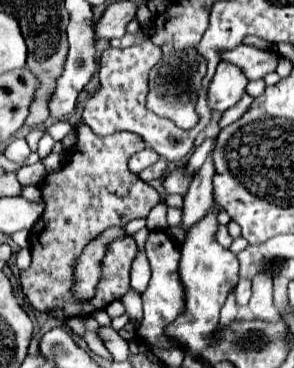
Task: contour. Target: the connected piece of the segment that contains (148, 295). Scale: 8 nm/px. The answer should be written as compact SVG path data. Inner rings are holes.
M150 232L148 242L146 242L146 252L148 252L148 260L150 260L150 270L152 270L152 278L148 282L148 288L142 292L142 302L144 302L144 316L142 316L142 324L138 328L138 338L140 342L158 346L158 348L180 348L184 350L178 342L170 340L164 330L170 322L176 320L176 316L180 316L186 306L184 306L184 286L180 282L178 276L178 262L180 262L180 248L176 246L176 242L166 234L166 232Z

